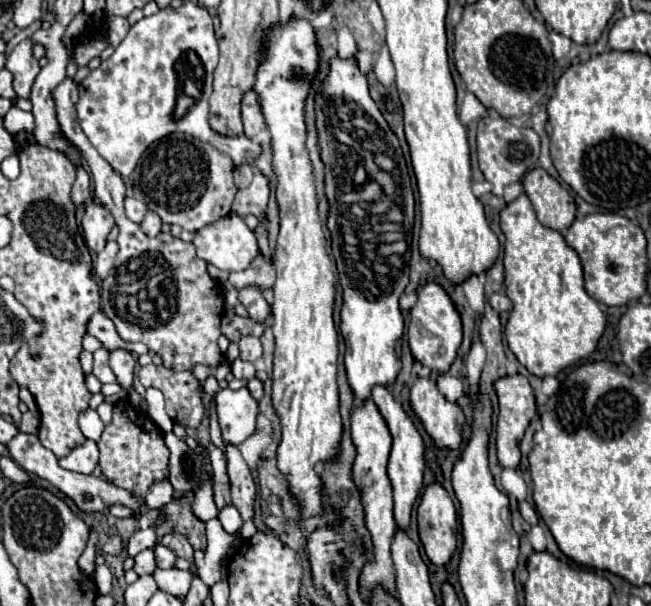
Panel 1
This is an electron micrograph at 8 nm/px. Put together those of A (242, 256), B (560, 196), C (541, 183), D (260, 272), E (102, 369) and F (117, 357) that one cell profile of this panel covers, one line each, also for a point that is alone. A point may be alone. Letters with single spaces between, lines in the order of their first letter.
A
B C
D
E
F

